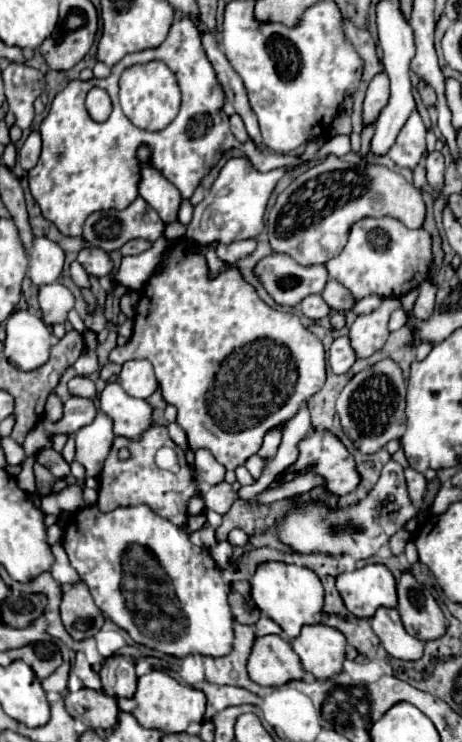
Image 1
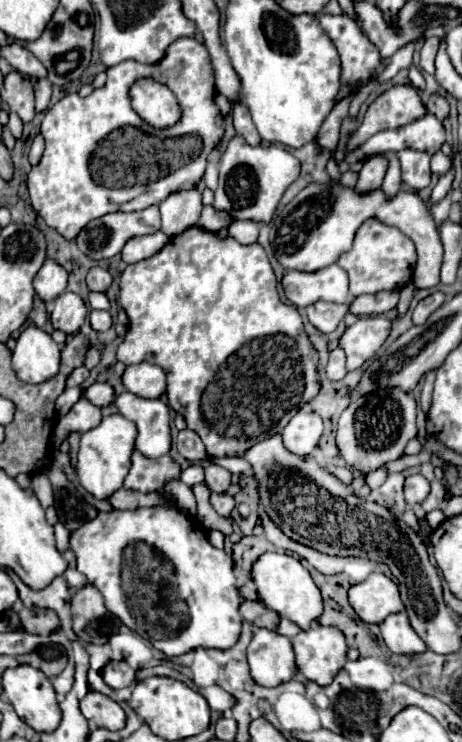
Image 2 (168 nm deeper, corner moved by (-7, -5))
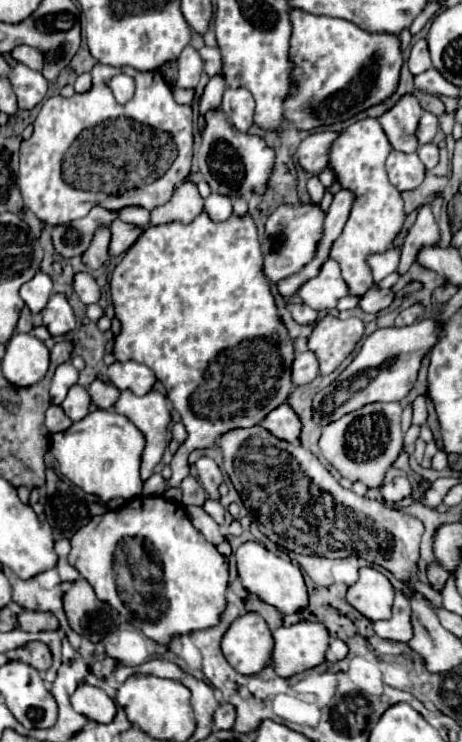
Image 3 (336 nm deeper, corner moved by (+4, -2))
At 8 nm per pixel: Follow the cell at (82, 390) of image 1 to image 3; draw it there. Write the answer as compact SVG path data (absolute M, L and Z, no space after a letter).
M95 380L87 392L89 392L91 400L93 400L99 408L105 408L105 410L111 408L111 406L117 402L119 394L121 394L121 390L117 390L113 384L101 382L101 380Z

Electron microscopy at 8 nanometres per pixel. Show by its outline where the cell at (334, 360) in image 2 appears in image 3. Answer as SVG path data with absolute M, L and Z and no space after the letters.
M303 352L297 354L291 366L291 378L293 378L293 386L303 386L309 384L311 380L315 380L319 376L319 362L315 358L313 352Z

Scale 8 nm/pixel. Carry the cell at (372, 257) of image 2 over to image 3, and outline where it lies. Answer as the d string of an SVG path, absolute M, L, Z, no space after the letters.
M365 118L355 122L347 130L339 132L329 148L329 168L335 172L341 188L355 194L349 220L331 248L331 258L339 262L345 282L351 288L351 294L365 294L373 286L371 270L367 266L367 256L371 252L385 252L391 248L391 242L399 228L403 226L403 198L401 192L389 182L385 172L385 160L393 148L379 124L379 120Z

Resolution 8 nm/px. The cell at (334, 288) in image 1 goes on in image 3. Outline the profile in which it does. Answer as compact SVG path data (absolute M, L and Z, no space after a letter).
M367 290L367 294L363 296L363 300L361 300L359 306L365 312L369 312L369 314L377 314L379 310L387 308L393 302L393 298L395 298L393 290L389 290L389 292L371 292L371 290Z

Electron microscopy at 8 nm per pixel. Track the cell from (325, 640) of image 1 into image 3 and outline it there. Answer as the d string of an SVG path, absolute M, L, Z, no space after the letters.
M297 622L273 630L271 666L281 678L291 678L325 660L329 632L319 622Z

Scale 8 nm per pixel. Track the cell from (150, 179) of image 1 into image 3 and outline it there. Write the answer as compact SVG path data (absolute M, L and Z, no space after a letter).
M185 180L171 196L171 200L151 212L151 224L165 224L165 222L181 222L189 224L195 216L203 212L205 200L201 198L197 184Z

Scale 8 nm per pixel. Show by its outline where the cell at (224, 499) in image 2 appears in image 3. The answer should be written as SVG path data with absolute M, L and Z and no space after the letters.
M187 476L187 478L181 482L179 488L181 488L181 492L183 492L181 502L183 502L185 506L191 506L191 504L201 506L201 504L205 502L205 498L207 498L203 486L201 486L193 476Z

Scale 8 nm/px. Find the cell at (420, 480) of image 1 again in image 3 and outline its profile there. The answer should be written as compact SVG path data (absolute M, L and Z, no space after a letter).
M393 478L385 486L381 486L381 496L387 504L395 504L395 502L407 498L407 496L411 496L411 492L413 492L413 488L407 478Z

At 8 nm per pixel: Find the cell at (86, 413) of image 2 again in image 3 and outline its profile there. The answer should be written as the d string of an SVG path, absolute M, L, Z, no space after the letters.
M75 384L75 386L69 388L69 394L67 394L67 398L63 400L61 408L65 410L65 414L67 414L73 422L77 422L77 420L81 420L81 418L85 418L85 416L89 414L89 404L91 404L91 398L89 398L87 390L85 390L83 386Z

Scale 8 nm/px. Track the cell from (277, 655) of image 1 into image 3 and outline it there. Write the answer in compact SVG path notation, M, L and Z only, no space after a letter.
M247 612L233 620L229 630L223 634L221 652L239 674L257 674L271 662L271 630L259 614Z

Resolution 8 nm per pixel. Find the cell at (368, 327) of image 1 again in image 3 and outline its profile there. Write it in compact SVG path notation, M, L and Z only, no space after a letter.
M331 314L319 318L307 342L309 350L319 360L319 374L331 374L353 352L361 334L363 322L359 318L339 320Z

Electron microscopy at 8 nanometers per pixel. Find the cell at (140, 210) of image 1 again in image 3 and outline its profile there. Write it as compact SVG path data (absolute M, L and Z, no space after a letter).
M93 206L89 210L89 214L79 218L79 220L73 220L69 224L53 226L51 240L53 240L55 252L61 254L63 258L81 256L87 250L87 246L91 244L93 232L101 224L111 224L115 218L117 218L117 212L105 210L101 206Z

